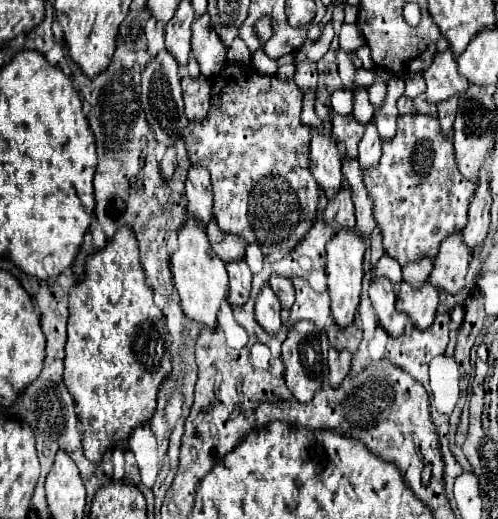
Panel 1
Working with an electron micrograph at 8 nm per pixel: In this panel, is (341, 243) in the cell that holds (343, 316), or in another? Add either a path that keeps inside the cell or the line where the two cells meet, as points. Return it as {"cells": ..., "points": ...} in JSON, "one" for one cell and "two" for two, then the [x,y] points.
{"cells":"one","points":[[346,307]]}

